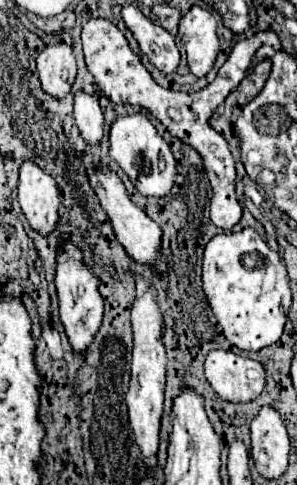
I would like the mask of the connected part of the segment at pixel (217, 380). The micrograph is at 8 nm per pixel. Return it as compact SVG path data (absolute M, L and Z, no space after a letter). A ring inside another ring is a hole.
M221 349L209 351L205 377L221 399L233 403L257 399L265 387L265 369L259 361Z

